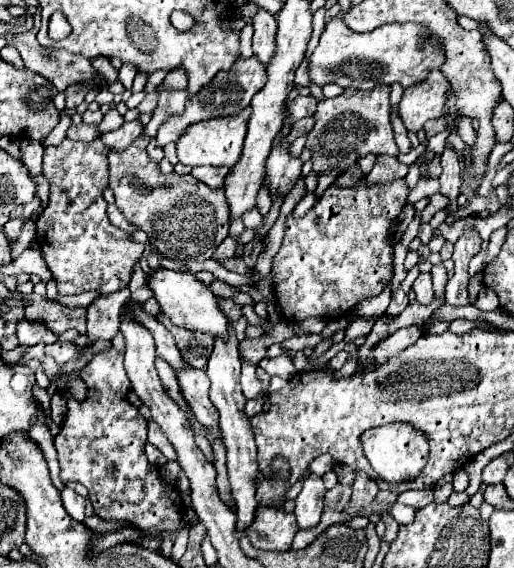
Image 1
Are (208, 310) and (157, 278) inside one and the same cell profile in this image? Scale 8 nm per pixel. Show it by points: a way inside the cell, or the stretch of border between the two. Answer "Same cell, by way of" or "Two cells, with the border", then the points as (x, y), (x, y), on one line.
Same cell, by way of (160, 285)

